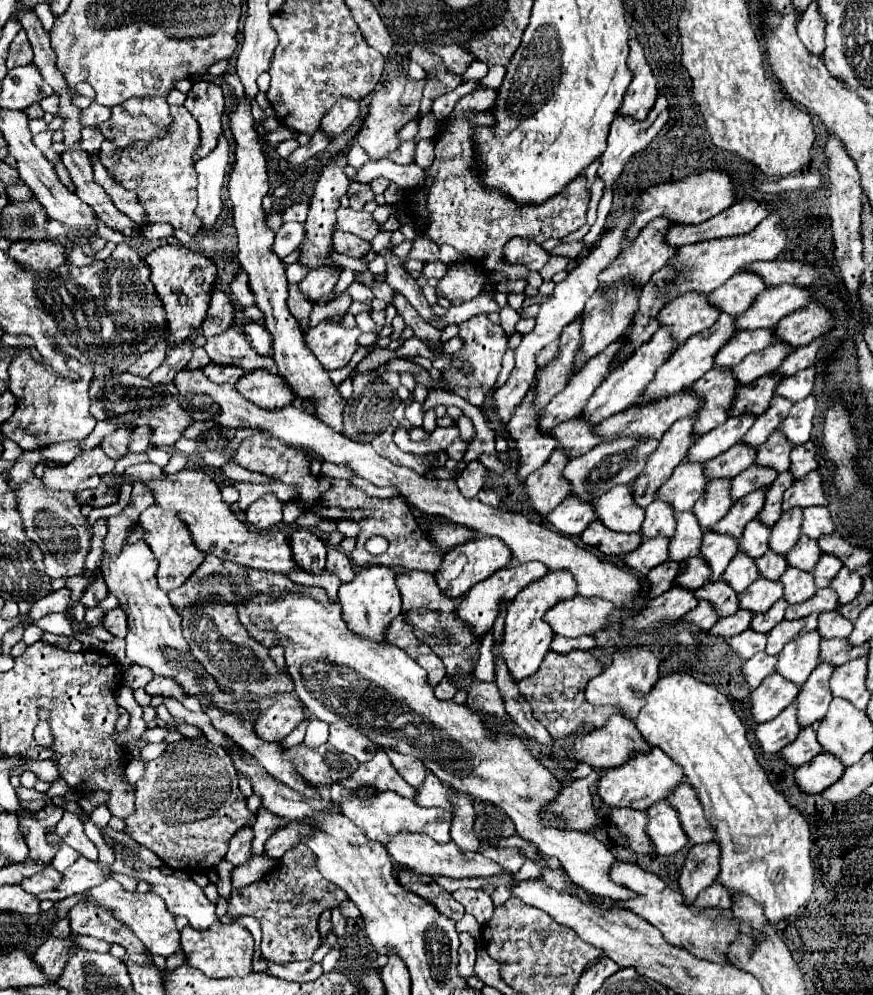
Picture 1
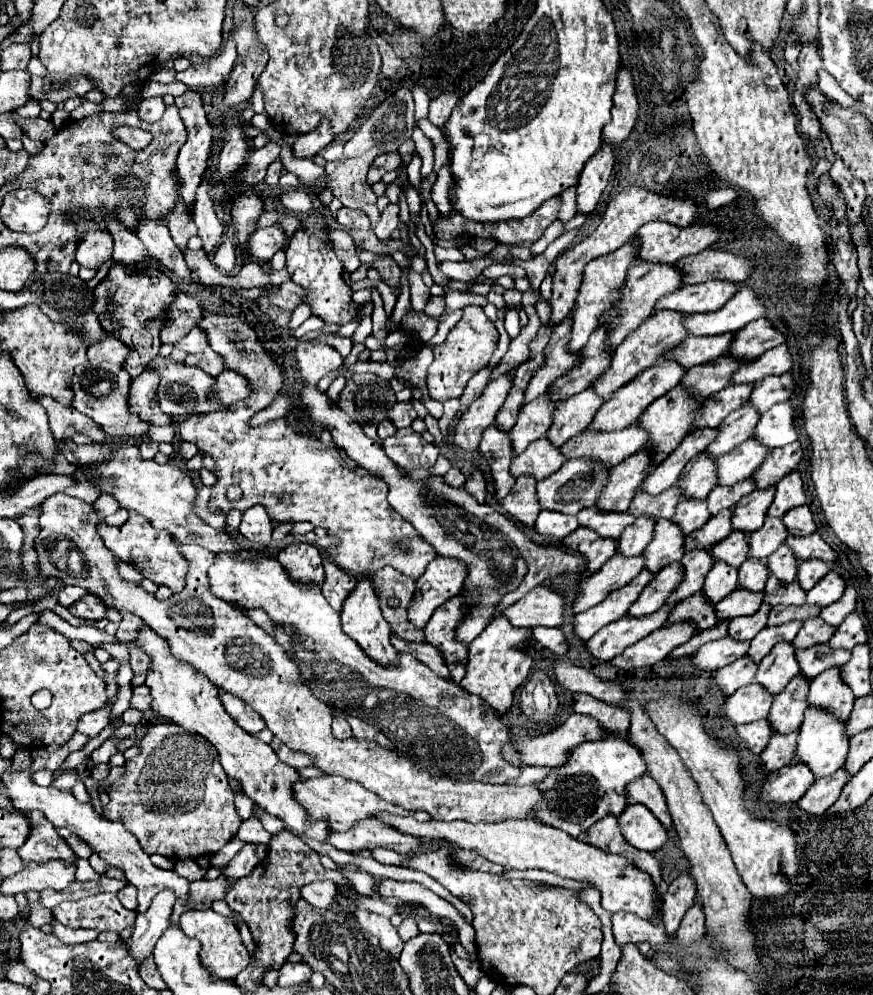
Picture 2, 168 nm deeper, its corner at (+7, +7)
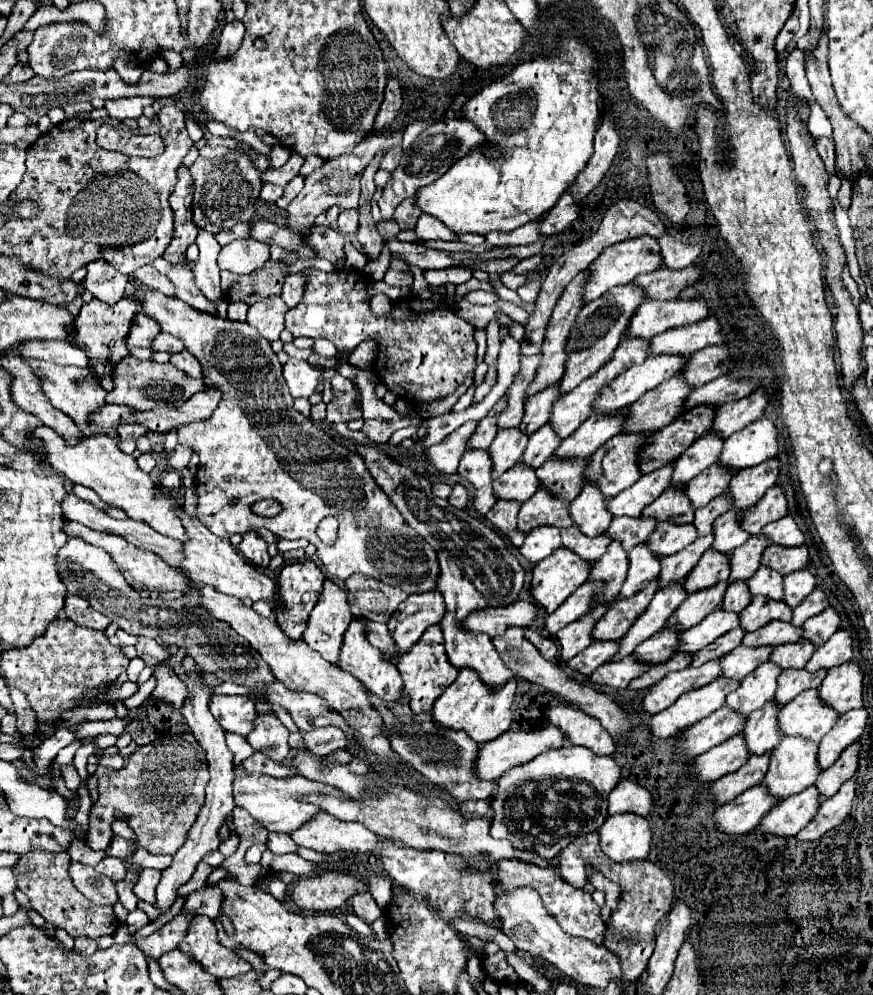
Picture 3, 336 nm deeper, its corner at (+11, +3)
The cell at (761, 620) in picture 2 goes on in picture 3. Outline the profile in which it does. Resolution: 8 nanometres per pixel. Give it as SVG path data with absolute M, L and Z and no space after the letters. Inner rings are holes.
M735 628L733 632L727 632L725 636L721 636L721 640L715 640L713 644L705 646L703 650L699 650L693 660L691 660L691 666L701 666L709 660L719 660L723 658L725 654L729 654L735 646L741 644L741 638L745 636L745 632L741 632L741 628Z

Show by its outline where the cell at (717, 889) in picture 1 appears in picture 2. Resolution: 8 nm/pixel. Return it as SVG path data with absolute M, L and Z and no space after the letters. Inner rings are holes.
M695 902L681 920L681 926L677 930L677 940L679 944L691 944L701 940L703 936L705 936L705 914L703 906Z

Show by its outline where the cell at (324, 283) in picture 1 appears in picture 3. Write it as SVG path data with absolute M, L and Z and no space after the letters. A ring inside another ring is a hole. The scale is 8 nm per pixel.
M269 296L269 300L261 300L261 304L253 304L247 312L247 322L257 328L257 332L269 342L279 340L281 330L285 328L285 312L287 304L281 296Z

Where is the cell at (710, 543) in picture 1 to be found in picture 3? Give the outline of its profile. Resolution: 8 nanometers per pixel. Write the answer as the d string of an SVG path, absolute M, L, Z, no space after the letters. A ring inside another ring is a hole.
M681 582L671 584L665 588L665 592L657 592L655 598L651 600L649 608L635 620L635 624L629 628L629 632L619 640L619 650L613 656L613 660L623 660L633 652L637 644L659 632L669 616L677 610L677 606L685 600L685 592L681 592Z

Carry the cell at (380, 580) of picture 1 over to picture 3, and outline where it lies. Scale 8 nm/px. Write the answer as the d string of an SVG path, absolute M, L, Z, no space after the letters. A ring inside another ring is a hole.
M355 618L345 632L345 640L341 646L341 656L339 656L337 666L341 670L353 674L361 684L365 684L365 688L369 692L373 692L379 698L385 698L389 702L397 702L403 698L401 676L397 676L395 664L389 664L389 660L381 660L381 652L377 648L373 648L369 644L369 640L365 640L365 632L361 632L361 618Z

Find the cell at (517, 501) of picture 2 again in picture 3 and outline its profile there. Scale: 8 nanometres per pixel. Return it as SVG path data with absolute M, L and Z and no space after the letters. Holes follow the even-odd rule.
M499 500L491 512L487 512L487 520L505 536L509 538L509 542L519 548L525 540L525 536L521 536L521 532L517 532L517 512L519 512L521 504L509 504L507 500Z

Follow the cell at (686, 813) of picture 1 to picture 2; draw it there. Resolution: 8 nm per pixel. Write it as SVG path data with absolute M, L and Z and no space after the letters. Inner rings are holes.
M645 776L629 784L627 796L629 796L629 804L645 804L661 820L661 824L665 824L667 828L673 828L673 820L671 820L663 790L661 786L657 786L657 782L651 776Z

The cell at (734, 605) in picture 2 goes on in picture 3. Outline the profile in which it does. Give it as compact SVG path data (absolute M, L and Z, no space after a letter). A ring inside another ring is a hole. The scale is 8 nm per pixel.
M715 610L711 612L699 626L689 628L687 632L681 634L679 644L675 648L675 652L685 652L685 654L695 654L701 648L705 648L707 644L711 644L713 640L717 640L719 636L723 636L725 632L737 628L737 614L735 612L721 612Z

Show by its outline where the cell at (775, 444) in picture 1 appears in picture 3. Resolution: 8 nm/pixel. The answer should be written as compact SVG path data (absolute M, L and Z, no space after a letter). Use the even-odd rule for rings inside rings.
M717 464L705 468L705 472L697 474L693 480L689 480L689 484L685 484L683 492L689 498L691 506L703 508L705 504L709 504L713 498L725 494L725 488L729 488L729 480L733 476L725 476L725 472L717 472Z

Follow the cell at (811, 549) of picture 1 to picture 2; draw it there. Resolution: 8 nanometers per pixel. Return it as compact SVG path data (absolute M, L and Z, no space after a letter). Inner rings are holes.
M781 544L777 552L773 552L767 558L767 566L773 576L777 576L781 582L793 582L797 576L799 560L793 556L793 550L787 544Z

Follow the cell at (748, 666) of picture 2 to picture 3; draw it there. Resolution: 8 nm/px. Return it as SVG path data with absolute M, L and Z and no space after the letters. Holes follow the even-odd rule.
M717 678L713 684L707 684L705 688L679 696L675 704L671 704L667 710L659 712L649 720L647 726L651 734L657 738L671 738L679 734L681 730L719 710L725 704L725 696L733 692L737 684L739 682L735 680Z

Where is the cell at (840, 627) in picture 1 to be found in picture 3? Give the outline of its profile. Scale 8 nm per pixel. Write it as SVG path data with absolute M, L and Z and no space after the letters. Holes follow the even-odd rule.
M799 640L797 644L787 644L781 648L773 648L769 662L773 662L775 666L779 666L781 670L787 668L803 668L807 664L807 660L813 656L813 646L807 644L805 640Z

